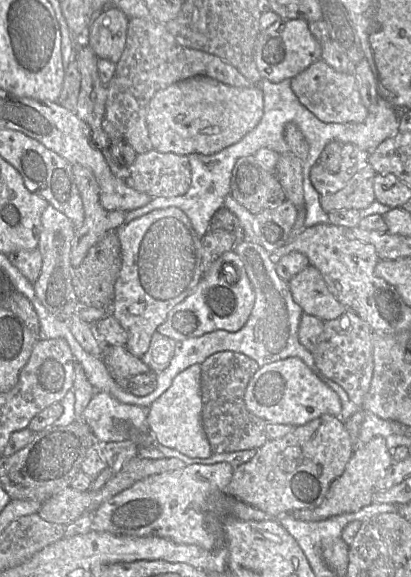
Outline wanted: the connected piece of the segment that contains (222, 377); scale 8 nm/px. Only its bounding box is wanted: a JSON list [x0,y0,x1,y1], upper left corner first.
[201,351,269,453]

